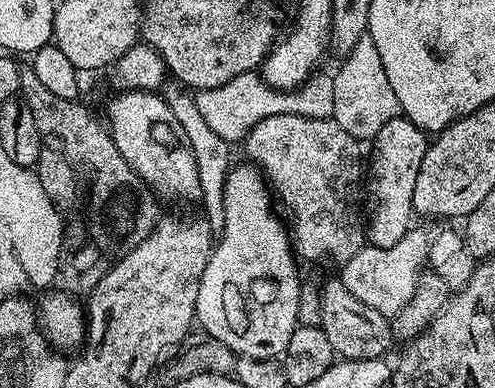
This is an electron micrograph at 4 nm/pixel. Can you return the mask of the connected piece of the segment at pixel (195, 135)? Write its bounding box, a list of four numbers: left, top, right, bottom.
[162,81,234,229]

